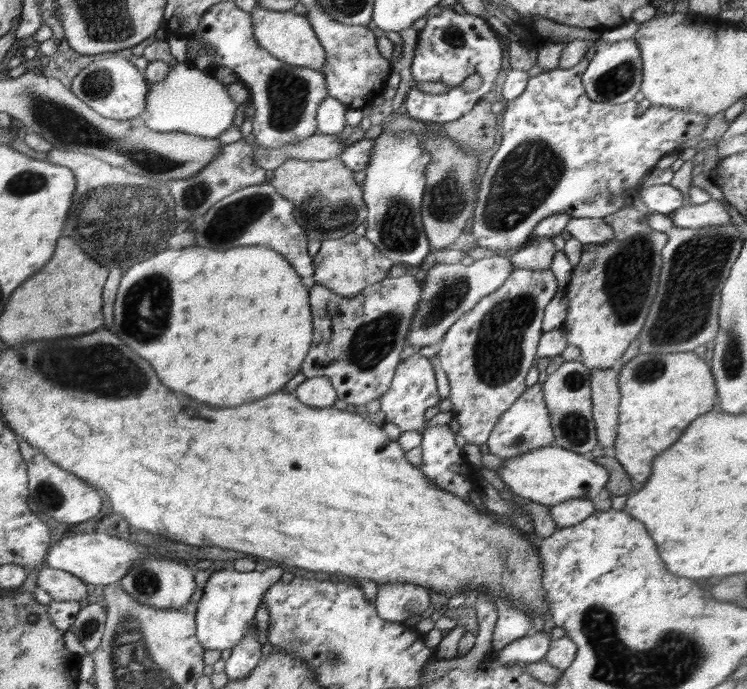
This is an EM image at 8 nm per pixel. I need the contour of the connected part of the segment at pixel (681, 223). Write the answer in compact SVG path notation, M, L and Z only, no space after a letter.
M710 199L701 205L682 206L670 215L676 228L698 228L702 226L726 225L731 222L723 199Z

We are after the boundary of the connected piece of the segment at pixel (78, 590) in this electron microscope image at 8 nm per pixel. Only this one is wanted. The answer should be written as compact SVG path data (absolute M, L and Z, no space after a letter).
M43 567L37 575L37 586L49 592L54 601L80 601L86 597L86 583L62 569Z

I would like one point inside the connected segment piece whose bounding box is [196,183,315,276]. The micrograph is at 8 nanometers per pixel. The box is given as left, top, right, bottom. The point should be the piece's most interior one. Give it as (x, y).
(257, 215)

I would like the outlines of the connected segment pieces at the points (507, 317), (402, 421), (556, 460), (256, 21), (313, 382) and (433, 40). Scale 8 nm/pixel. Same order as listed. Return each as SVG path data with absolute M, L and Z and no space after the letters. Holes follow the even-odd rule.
M516 267L498 290L480 298L474 308L460 316L443 336L435 360L440 362L440 369L446 372L452 414L460 425L458 434L467 443L482 446L489 439L500 416L527 390L525 379L537 359L537 346L543 335L541 320L546 305L557 292L556 276L551 270L533 271L532 268Z
M415 352L413 356L398 364L388 391L380 398L380 410L386 414L386 422L396 425L402 433L422 431L426 410L438 405L441 400L437 392L434 365L433 360Z
M554 444L524 452L516 458L504 459L498 474L512 493L548 508L573 499L593 501L608 482L608 471L592 461L592 457Z
M264 8L256 10L251 16L254 38L264 50L286 64L322 72L326 60L325 50L304 16L293 11L268 11Z
M322 376L304 380L293 395L306 406L318 408L330 408L338 400L330 380Z
M436 5L425 16L426 26L419 32L410 68L412 78L414 78L414 82L419 83L419 86L412 86L404 100L403 109L411 117L428 123L448 123L458 120L462 115L472 110L472 107L483 98L484 94L490 91L502 66L504 49L500 43L498 26L487 18L482 19L472 14L458 14L452 7L445 8L440 5ZM472 74L478 74L482 78L482 83L478 90L467 92L462 89L462 82Z

